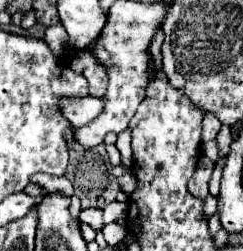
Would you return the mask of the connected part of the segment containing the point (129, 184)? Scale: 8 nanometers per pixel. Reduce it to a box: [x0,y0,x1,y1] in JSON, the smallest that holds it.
[117,173,137,197]

